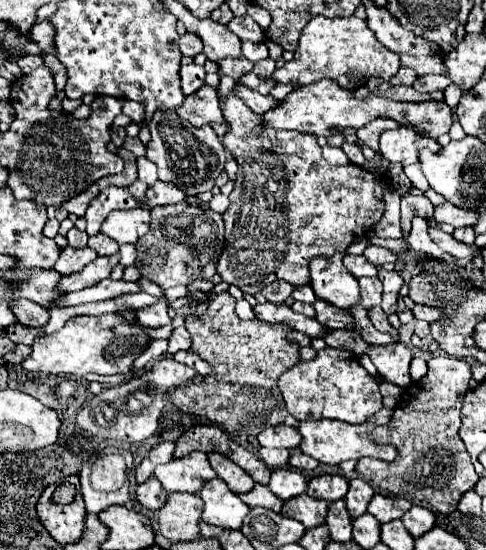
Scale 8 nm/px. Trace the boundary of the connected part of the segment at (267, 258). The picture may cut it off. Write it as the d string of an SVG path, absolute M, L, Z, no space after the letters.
M233 93L221 101L225 119L229 121L229 131L223 137L223 145L237 159L237 179L235 189L229 195L229 209L223 213L225 221L225 247L223 257L219 257L217 273L229 285L237 285L243 293L259 293L265 285L273 281L289 281L299 287L309 283L309 259L317 255L343 253L357 237L365 237L383 215L383 199L375 197L377 177L375 173L363 169L361 165L347 163L343 167L331 167L327 161L309 163L297 153L293 153L291 143L283 133L267 129L257 113L253 113L243 101Z

